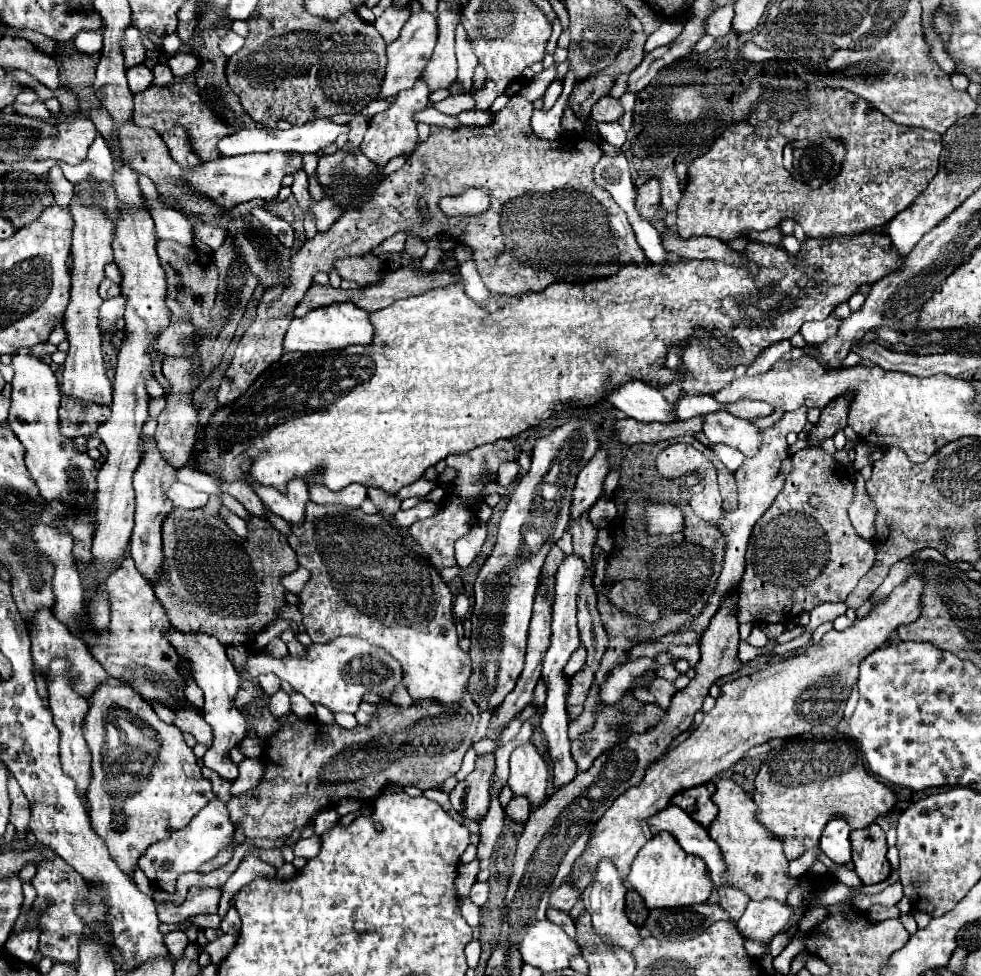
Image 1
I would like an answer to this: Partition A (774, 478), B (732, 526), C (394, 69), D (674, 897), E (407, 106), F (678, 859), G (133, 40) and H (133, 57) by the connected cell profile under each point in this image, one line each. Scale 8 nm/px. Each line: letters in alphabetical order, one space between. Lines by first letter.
A B
C
D F
E
G H

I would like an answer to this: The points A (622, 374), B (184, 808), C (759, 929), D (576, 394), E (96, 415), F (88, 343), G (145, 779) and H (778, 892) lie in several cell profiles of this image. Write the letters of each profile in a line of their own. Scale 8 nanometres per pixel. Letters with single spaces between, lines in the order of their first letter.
A D
B G
C
E
F
H

